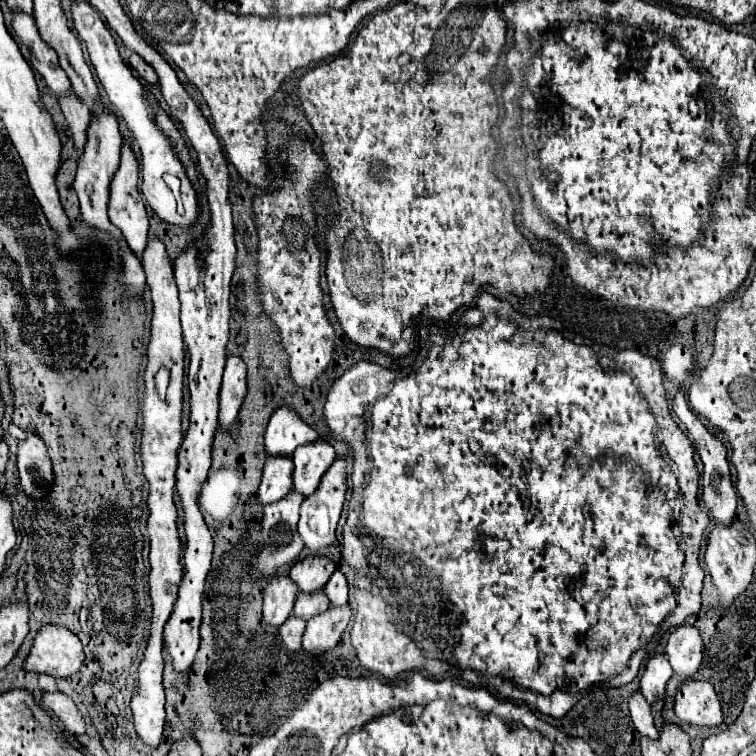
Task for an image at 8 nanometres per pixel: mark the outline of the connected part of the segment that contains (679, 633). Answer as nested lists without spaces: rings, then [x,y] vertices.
[[[689,623],[673,629],[665,651],[673,671],[683,677],[691,677],[703,659],[703,641],[699,629]]]

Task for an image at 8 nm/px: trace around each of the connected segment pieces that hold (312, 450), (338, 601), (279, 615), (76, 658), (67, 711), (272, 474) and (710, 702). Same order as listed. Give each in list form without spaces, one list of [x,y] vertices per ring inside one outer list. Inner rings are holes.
[[[317,439],[307,447],[299,447],[293,455],[295,471],[293,471],[293,489],[303,493],[305,497],[311,495],[317,487],[325,471],[335,461],[335,449],[325,441]]]
[[[337,569],[331,575],[325,591],[327,591],[327,597],[331,599],[331,605],[345,605],[347,603],[347,579],[341,569]]]
[[[275,575],[269,579],[263,591],[263,619],[265,623],[279,627],[291,615],[295,603],[295,583],[287,575]]]
[[[45,625],[37,633],[23,667],[35,675],[45,673],[55,679],[71,679],[79,673],[83,661],[85,653],[77,635],[59,625]]]
[[[45,693],[43,695],[43,707],[53,711],[53,715],[65,723],[65,727],[75,735],[85,735],[85,721],[77,705],[71,697],[63,693]]]
[[[269,459],[263,469],[263,481],[259,487],[259,501],[263,505],[279,501],[291,491],[291,459]]]
[[[687,679],[675,695],[675,713],[681,723],[715,727],[723,721],[719,697],[709,681]]]

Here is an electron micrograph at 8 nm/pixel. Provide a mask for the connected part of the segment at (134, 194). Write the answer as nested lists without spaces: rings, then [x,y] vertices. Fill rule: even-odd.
[[[123,141],[121,147],[121,163],[119,171],[115,171],[115,179],[111,181],[111,195],[109,195],[109,219],[115,227],[121,229],[125,241],[135,253],[143,253],[147,247],[147,231],[149,231],[149,219],[147,211],[141,199],[141,193],[137,189],[137,179],[139,179],[139,163],[137,157],[127,141]]]

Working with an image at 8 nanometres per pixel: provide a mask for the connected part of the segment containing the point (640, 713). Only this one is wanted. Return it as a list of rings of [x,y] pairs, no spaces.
[[[635,691],[629,699],[629,713],[631,713],[631,719],[637,727],[637,731],[643,735],[643,737],[659,737],[659,731],[655,729],[653,725],[653,715],[651,715],[651,705],[643,699],[641,691]]]

